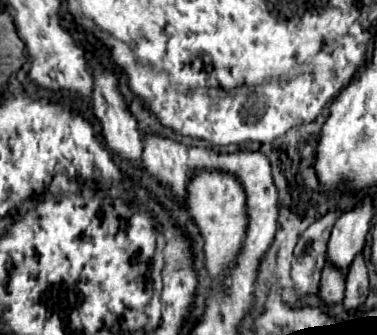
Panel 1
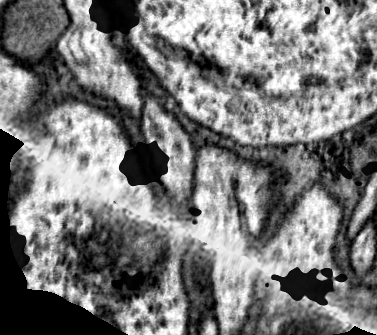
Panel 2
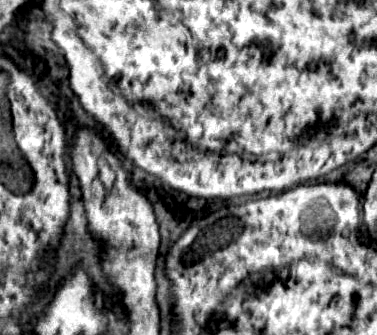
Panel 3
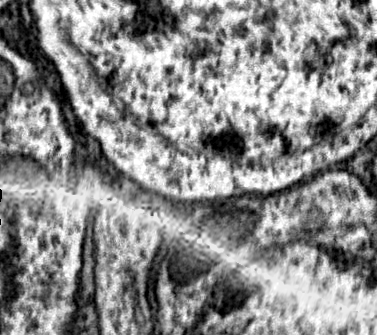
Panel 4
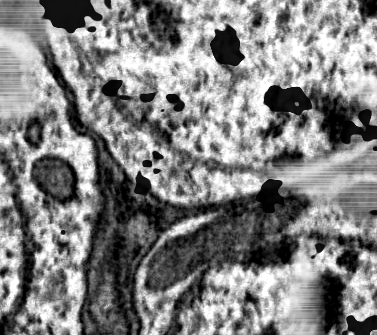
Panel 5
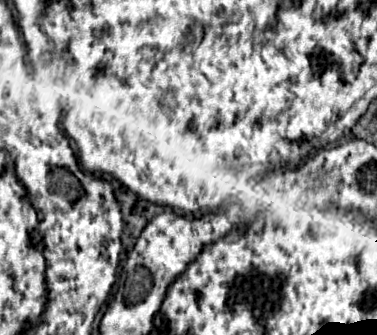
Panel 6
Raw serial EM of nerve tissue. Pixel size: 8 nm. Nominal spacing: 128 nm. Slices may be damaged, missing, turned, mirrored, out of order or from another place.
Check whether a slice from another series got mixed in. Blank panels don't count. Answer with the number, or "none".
none

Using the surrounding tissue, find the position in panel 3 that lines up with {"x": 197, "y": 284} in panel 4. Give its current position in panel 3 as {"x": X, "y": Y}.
{"x": 189, "y": 282}

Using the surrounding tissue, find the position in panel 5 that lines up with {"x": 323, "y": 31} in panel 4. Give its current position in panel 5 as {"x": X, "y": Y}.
{"x": 331, "y": 33}

